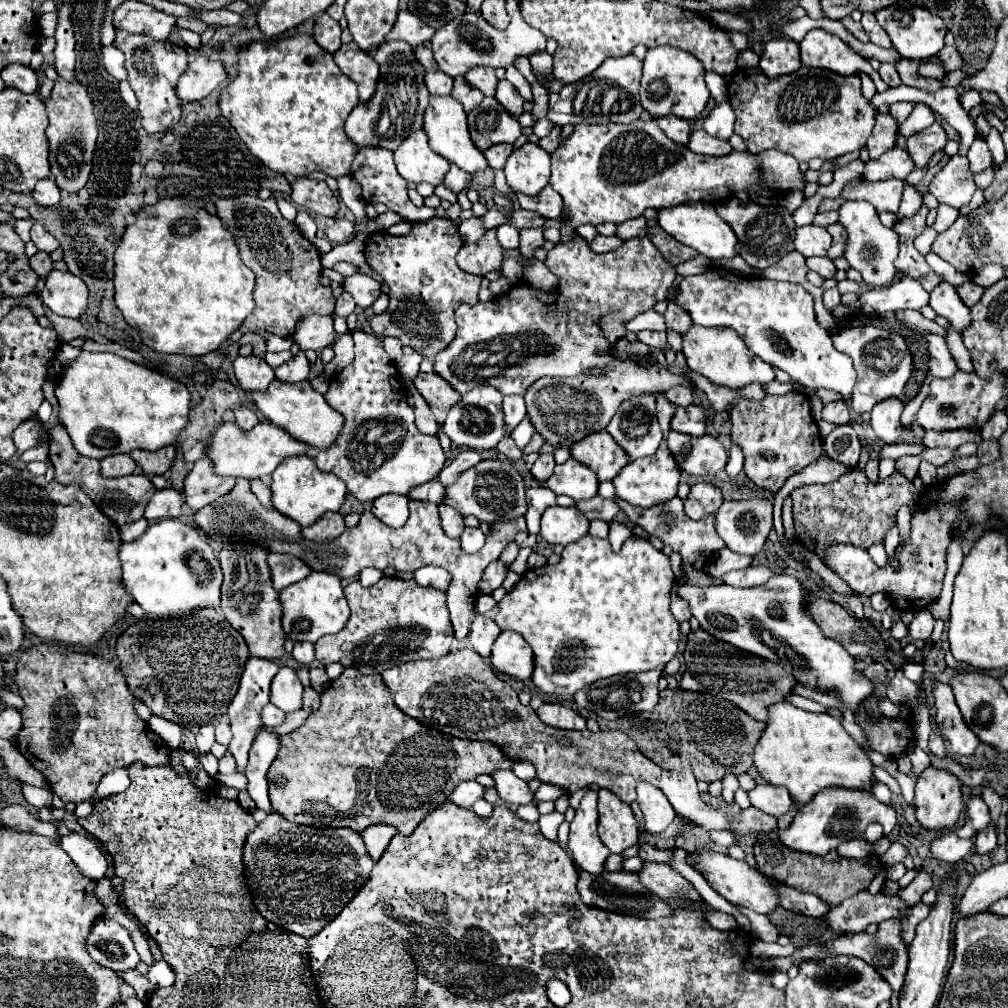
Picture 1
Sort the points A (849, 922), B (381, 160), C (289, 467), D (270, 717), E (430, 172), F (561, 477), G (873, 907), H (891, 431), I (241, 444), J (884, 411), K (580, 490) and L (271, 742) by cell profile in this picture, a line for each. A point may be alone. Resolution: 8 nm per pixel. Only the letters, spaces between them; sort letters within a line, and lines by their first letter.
A G
B
C
D
E
F K
H J
I
L

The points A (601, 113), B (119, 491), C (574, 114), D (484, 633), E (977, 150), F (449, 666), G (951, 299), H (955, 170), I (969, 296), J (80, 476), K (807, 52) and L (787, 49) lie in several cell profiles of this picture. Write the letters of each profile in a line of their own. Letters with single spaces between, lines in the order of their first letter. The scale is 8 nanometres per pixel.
A C
B J
D
E
F
G
H
I
K
L

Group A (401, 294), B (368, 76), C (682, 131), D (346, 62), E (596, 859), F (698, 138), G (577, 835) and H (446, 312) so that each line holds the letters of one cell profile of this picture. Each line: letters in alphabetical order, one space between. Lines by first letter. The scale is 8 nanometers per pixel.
A H
B D
C
E G
F

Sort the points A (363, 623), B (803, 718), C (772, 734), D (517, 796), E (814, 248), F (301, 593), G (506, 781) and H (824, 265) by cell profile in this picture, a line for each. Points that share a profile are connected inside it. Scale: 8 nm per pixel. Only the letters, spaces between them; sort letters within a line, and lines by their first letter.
A
B C
D G
E
F
H

